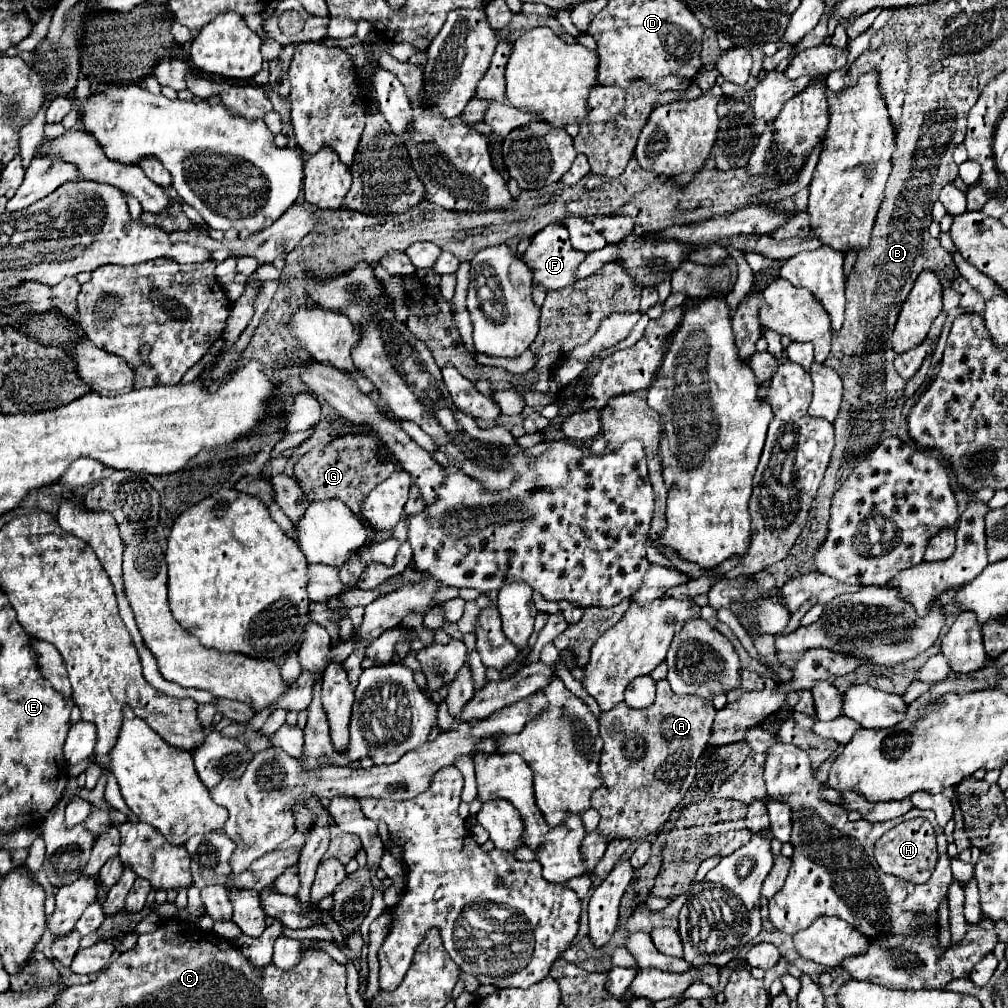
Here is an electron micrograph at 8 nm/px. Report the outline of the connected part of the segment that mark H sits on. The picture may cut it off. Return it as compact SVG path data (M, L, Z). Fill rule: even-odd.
M911 819L895 825L875 843L875 861L879 867L909 883L927 883L937 863L937 841L933 825L927 819Z

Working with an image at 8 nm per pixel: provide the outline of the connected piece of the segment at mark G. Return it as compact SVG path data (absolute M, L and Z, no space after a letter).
M371 433L335 437L323 449L315 447L295 463L295 479L309 503L341 499L357 517L361 515L361 503L367 491L377 487L393 471L395 463L391 459L381 459L381 445Z

